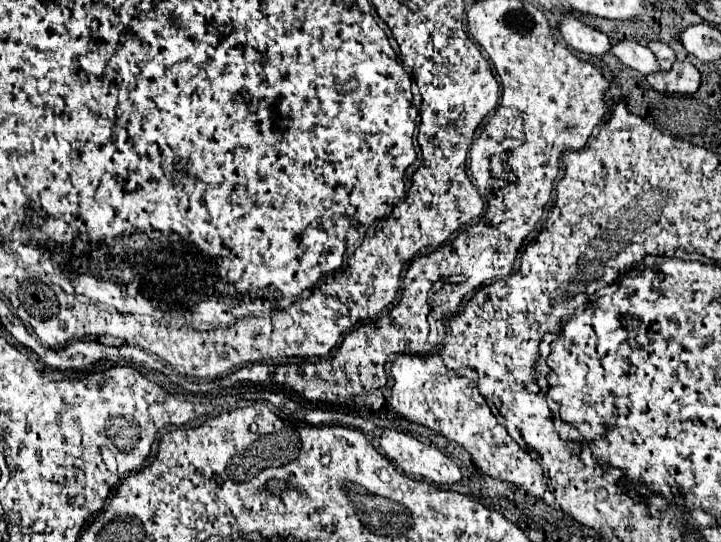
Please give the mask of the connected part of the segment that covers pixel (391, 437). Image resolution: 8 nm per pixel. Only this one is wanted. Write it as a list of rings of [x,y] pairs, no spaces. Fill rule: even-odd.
[[[386,428],[378,436],[378,446],[408,476],[424,478],[436,486],[450,486],[462,478],[460,468],[438,448],[425,444],[409,434]]]

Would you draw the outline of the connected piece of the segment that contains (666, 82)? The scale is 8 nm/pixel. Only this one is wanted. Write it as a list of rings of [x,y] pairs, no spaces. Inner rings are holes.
[[[674,62],[668,72],[650,74],[648,82],[656,92],[694,94],[700,88],[700,72],[690,62]]]

